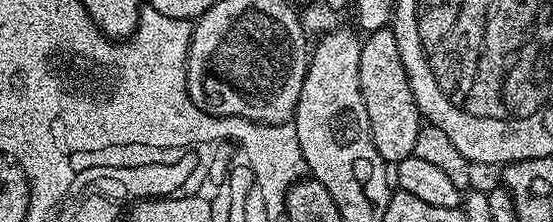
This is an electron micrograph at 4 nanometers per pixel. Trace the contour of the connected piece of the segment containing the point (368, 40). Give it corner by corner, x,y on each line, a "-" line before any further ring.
393,29
371,30
361,39
360,92
364,96
364,108
368,108
368,124
376,152
388,164
411,157
416,148
416,136
424,124
418,113
416,96
412,96
412,84
400,58
400,44
396,44

